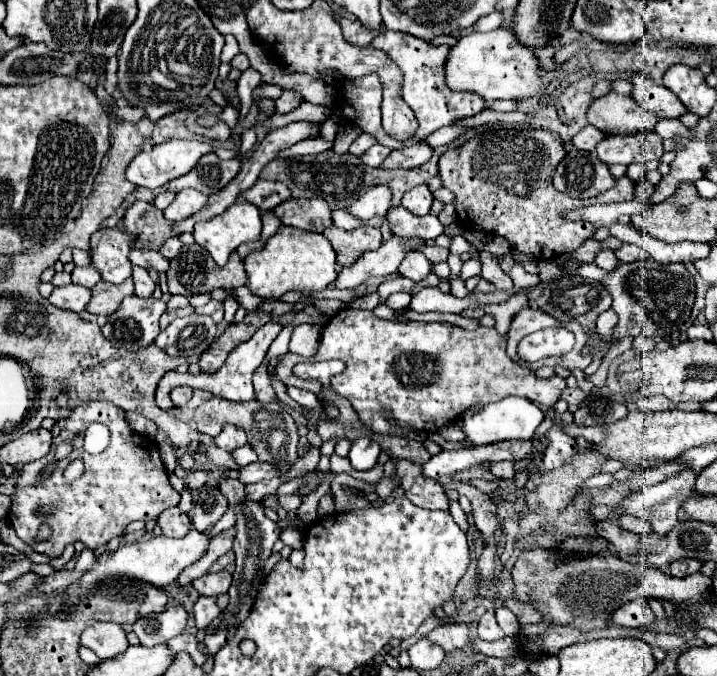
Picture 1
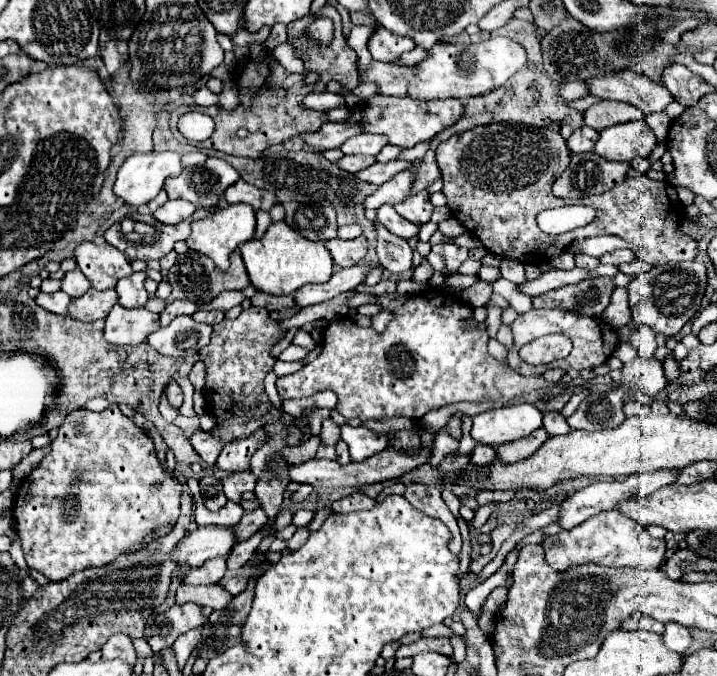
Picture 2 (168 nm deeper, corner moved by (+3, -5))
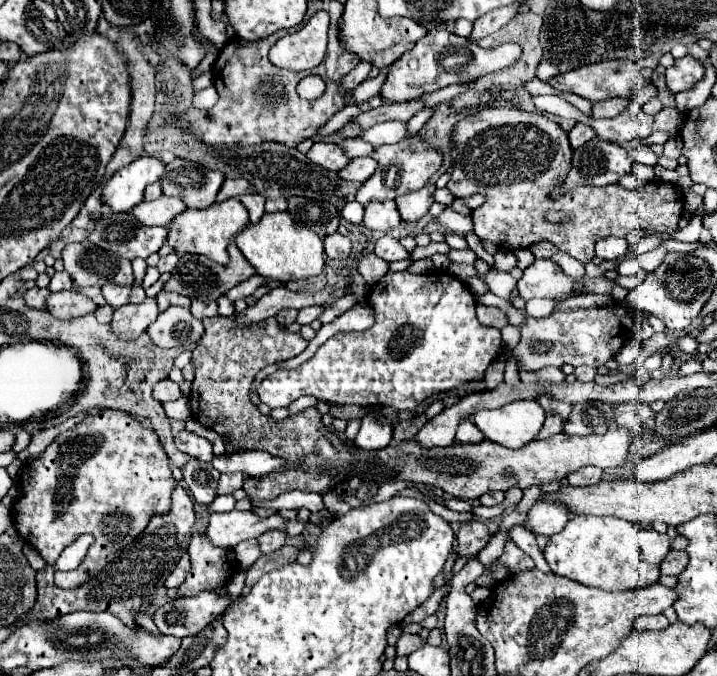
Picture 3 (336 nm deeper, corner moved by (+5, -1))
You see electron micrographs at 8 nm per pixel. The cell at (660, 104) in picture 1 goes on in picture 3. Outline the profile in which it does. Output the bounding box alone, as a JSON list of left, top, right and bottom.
[547,59,649,103]

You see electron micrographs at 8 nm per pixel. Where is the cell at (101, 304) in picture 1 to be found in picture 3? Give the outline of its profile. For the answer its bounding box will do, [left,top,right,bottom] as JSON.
[45,289,97,319]

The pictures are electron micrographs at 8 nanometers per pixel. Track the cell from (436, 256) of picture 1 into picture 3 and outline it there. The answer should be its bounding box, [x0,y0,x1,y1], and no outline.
[449,249,477,263]

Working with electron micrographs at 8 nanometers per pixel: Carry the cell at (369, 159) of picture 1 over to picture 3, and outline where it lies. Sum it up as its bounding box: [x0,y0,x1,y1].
[307,143,351,171]

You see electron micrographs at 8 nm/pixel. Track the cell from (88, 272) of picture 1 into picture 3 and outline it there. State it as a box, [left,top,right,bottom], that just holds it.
[49,271,73,291]

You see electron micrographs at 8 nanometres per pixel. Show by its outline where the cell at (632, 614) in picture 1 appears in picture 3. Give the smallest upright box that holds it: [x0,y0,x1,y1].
[635,615,671,631]

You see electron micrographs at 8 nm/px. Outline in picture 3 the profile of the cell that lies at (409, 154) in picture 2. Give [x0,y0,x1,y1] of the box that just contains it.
[357,135,443,205]

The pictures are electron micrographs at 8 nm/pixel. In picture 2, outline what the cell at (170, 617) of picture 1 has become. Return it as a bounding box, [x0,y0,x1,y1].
[145,603,203,655]

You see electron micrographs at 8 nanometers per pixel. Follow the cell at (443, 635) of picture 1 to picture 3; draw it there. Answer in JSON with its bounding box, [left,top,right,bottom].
[395,633,425,655]

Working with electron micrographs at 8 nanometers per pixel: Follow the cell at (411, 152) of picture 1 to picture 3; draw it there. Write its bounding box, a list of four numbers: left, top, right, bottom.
[337,157,375,181]

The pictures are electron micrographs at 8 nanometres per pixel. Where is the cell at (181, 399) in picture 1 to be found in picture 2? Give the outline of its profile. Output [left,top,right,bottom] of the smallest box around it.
[165,381,183,409]

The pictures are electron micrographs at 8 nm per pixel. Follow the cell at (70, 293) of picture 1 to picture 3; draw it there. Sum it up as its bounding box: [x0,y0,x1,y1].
[23,287,49,309]

